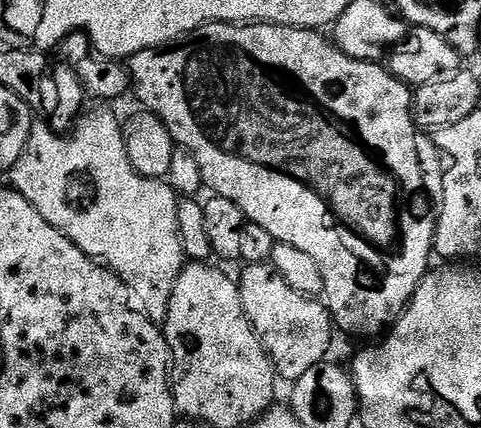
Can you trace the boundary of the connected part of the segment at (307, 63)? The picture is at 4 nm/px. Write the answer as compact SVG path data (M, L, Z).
M214 22L208 26L202 26L192 32L185 34L177 42L170 42L167 46L158 46L157 48L149 48L145 52L137 52L129 59L129 69L131 71L131 84L133 94L139 97L139 102L144 111L148 114L156 114L160 120L169 128L169 132L173 136L176 147L188 150L195 157L197 164L201 168L201 176L203 184L212 195L224 198L225 200L233 200L233 204L237 204L237 208L241 208L241 212L246 216L248 222L257 224L261 228L265 228L265 232L269 232L269 236L273 236L273 240L281 244L293 244L293 248L299 249L309 255L317 268L321 268L321 280L323 281L322 297L325 299L325 305L331 311L331 321L336 327L339 326L347 334L352 334L355 338L367 338L363 340L375 340L384 332L394 326L395 321L403 315L403 309L411 302L411 297L417 292L417 288L421 284L421 280L432 265L433 251L435 248L435 223L436 215L433 213L433 202L427 199L427 194L423 191L423 170L419 167L419 142L415 139L417 127L415 125L415 116L411 112L411 100L413 97L412 87L404 84L401 80L397 80L392 76L386 65L366 62L365 60L353 60L351 56L345 56L339 47L335 45L330 37L322 38L319 30L302 30L296 26L269 26L266 24L236 24L233 22Z

